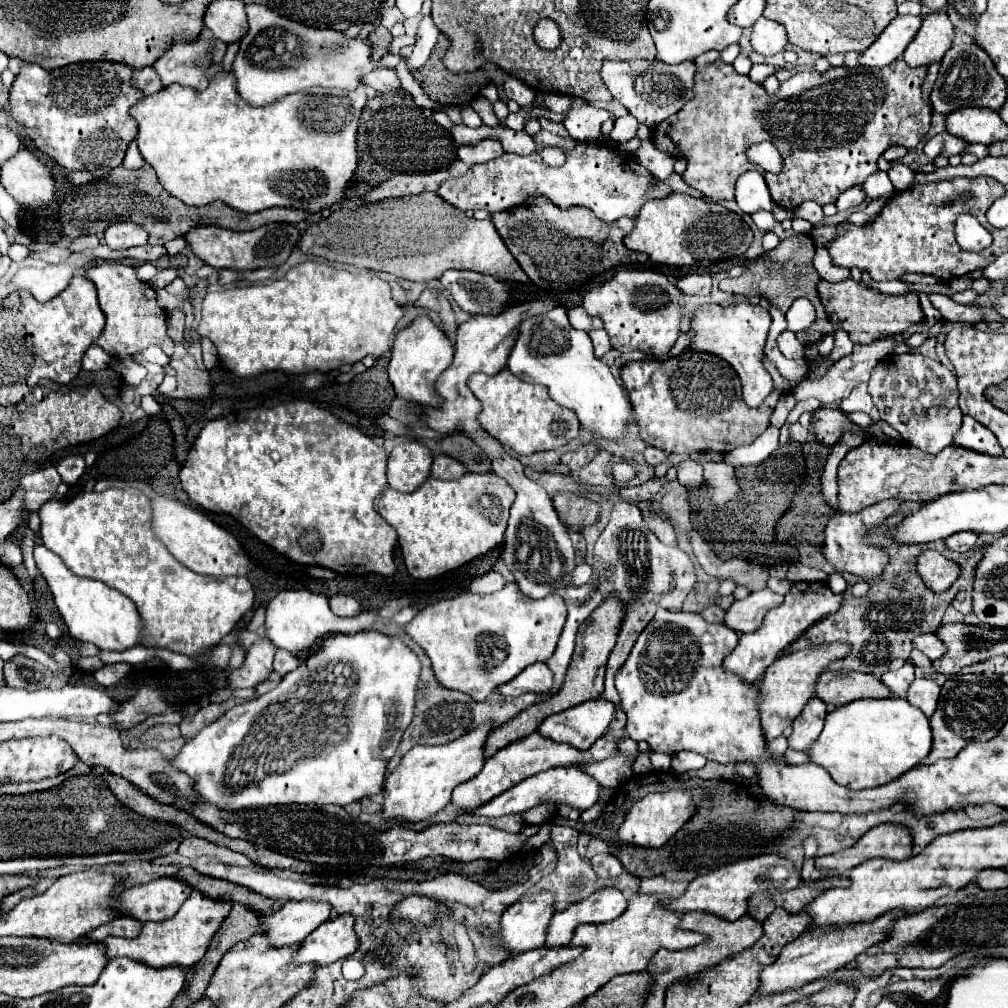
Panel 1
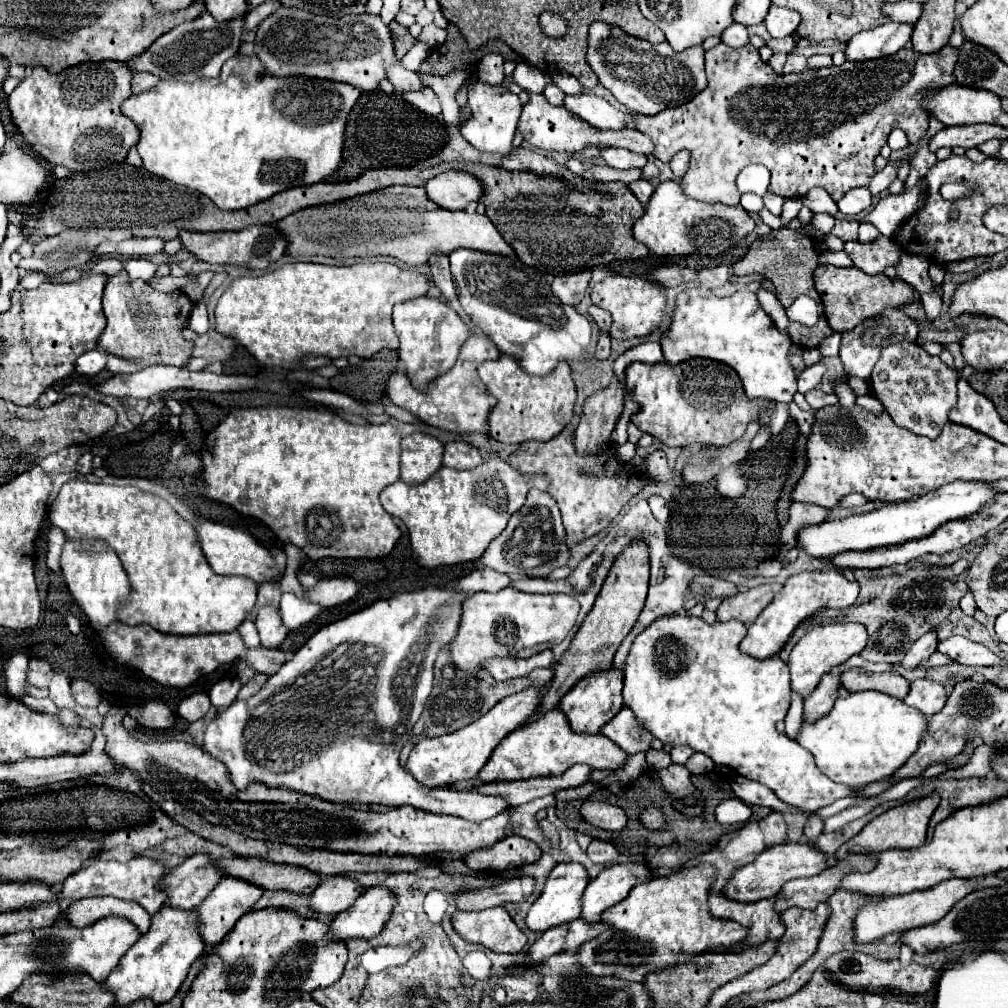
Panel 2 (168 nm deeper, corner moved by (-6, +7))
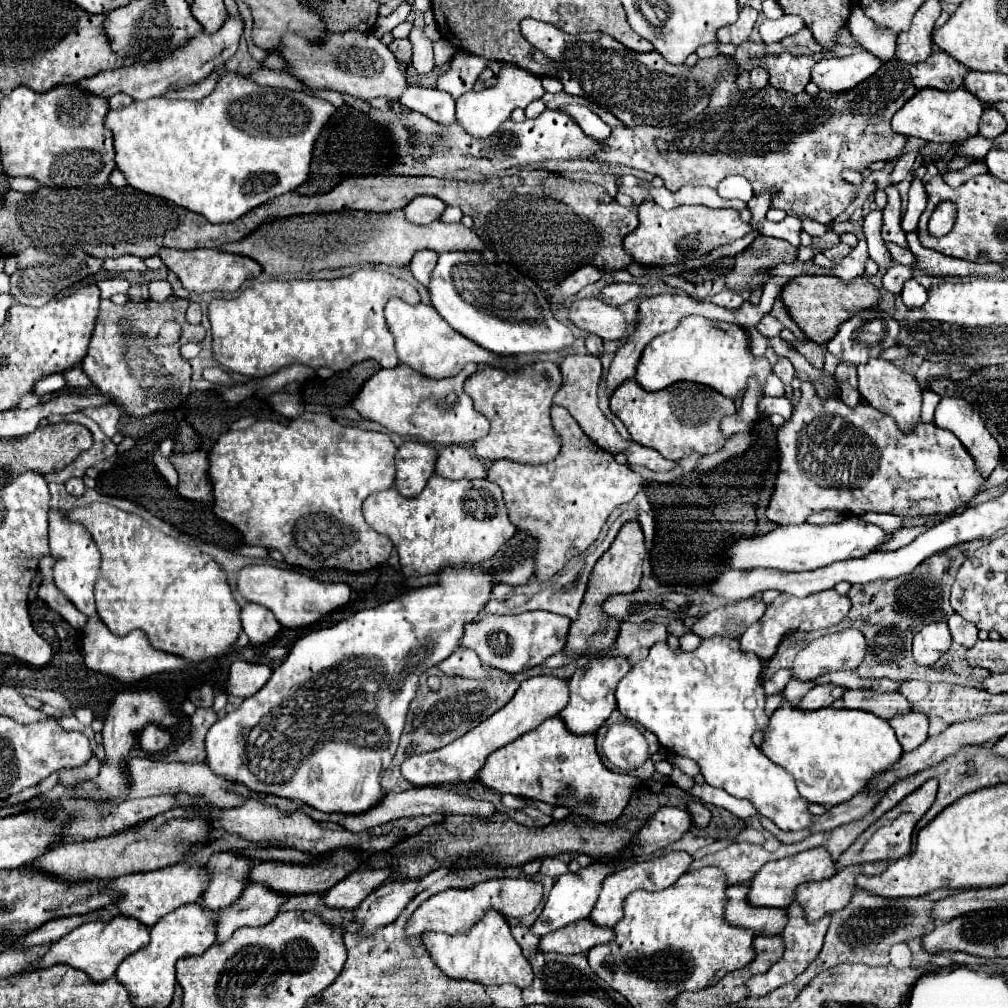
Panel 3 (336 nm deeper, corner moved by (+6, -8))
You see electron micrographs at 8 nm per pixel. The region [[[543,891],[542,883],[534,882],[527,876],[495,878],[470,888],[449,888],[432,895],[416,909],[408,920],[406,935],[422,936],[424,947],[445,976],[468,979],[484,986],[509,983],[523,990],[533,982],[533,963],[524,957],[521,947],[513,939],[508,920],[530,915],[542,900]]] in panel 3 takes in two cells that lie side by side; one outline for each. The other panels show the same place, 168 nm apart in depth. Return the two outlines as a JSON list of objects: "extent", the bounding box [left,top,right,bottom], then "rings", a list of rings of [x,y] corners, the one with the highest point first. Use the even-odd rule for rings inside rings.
[{"extent":[406,878,544,936],"rings":[[[495,878],[470,888],[455,888],[432,895],[413,913],[408,920],[406,935],[422,936],[425,932],[441,932],[449,935],[467,934],[488,910],[498,911],[505,919],[521,918],[530,915],[542,900],[544,887],[532,878]]]},{"extent":[422,910,533,990],"rings":[[[488,910],[467,934],[430,931],[422,934],[422,938],[424,947],[445,976],[468,979],[484,986],[509,983],[522,990],[533,982],[533,963],[524,957],[521,947],[513,939],[508,920],[498,911]]]}]

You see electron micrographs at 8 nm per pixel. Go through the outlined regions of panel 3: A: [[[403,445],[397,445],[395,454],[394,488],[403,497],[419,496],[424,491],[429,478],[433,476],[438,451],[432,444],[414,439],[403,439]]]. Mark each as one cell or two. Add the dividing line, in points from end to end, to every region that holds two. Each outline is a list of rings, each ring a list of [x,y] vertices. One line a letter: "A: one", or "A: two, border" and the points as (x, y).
A: one

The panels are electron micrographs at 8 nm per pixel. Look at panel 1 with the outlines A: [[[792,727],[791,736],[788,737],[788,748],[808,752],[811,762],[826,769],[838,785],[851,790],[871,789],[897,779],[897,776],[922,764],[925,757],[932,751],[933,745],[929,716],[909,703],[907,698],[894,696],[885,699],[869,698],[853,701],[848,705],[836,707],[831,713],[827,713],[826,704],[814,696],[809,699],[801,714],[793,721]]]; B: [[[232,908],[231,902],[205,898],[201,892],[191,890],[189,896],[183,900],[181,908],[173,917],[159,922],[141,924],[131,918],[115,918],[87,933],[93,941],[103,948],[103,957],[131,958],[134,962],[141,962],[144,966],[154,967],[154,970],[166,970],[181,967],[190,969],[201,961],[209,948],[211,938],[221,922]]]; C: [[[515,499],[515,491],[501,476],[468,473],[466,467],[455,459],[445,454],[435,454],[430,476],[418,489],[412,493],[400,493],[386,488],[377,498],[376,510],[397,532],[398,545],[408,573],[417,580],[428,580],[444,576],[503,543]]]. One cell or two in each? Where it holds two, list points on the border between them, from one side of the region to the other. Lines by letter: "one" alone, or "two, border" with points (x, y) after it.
A: two, border (828, 713), (825, 716), (818, 736), (808, 751)
B: two, border (142, 924), (137, 933), (132, 937), (110, 935), (97, 941)
C: two, border (467, 473), (455, 479), (442, 479), (430, 476)

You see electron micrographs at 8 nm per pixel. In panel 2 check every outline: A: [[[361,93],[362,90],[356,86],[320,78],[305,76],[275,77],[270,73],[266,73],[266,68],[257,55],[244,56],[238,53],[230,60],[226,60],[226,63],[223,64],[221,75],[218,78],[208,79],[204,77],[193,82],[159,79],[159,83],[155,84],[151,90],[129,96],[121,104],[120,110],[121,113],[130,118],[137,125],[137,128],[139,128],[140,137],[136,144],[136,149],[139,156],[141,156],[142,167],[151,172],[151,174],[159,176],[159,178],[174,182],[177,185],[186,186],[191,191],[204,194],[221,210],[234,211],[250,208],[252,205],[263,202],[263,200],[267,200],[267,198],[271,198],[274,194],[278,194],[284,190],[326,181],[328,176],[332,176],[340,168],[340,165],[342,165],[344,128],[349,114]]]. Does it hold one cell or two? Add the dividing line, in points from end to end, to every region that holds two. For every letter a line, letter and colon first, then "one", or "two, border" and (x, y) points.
A: one

